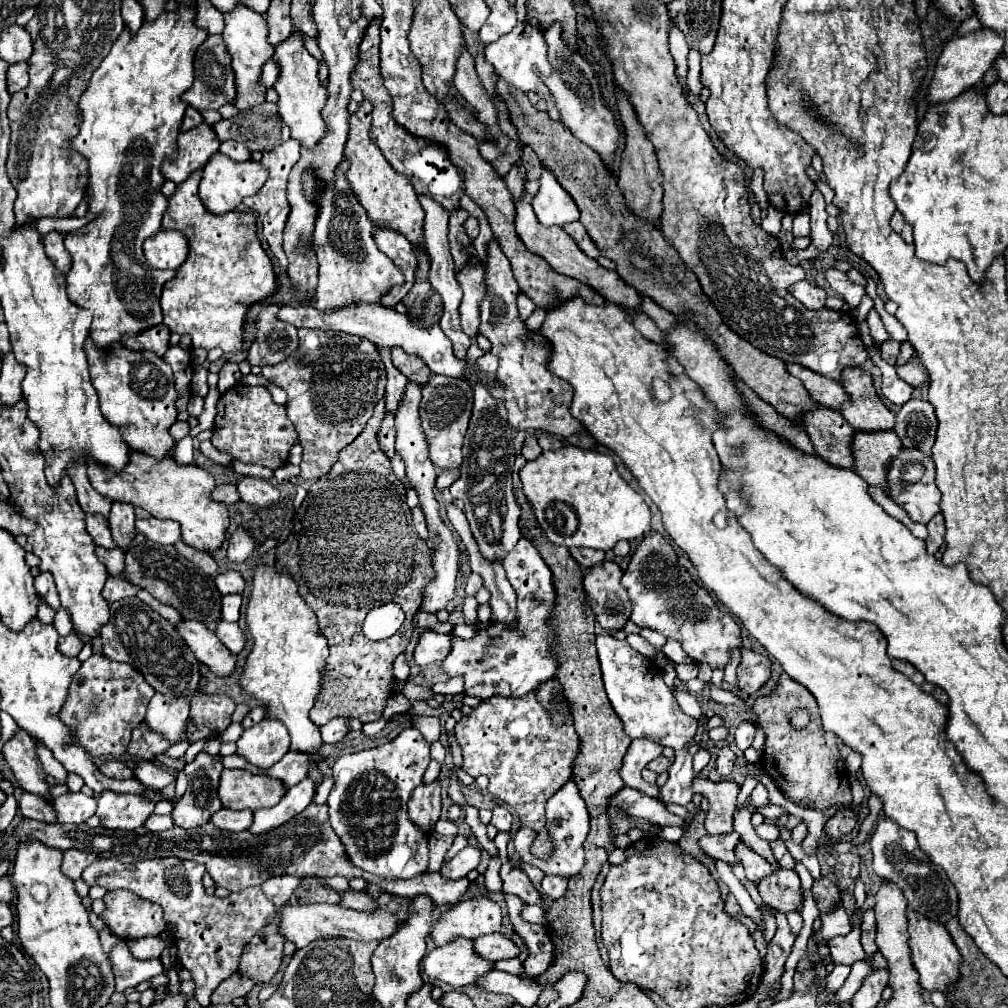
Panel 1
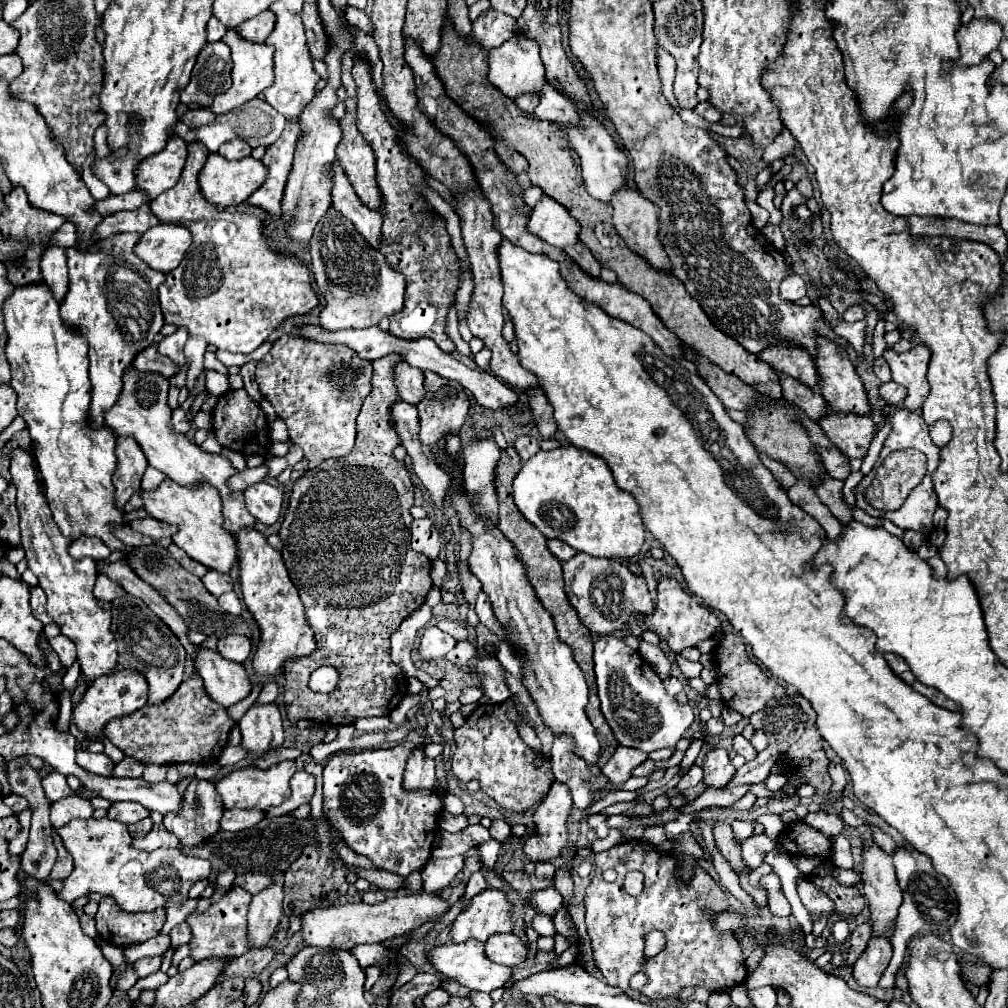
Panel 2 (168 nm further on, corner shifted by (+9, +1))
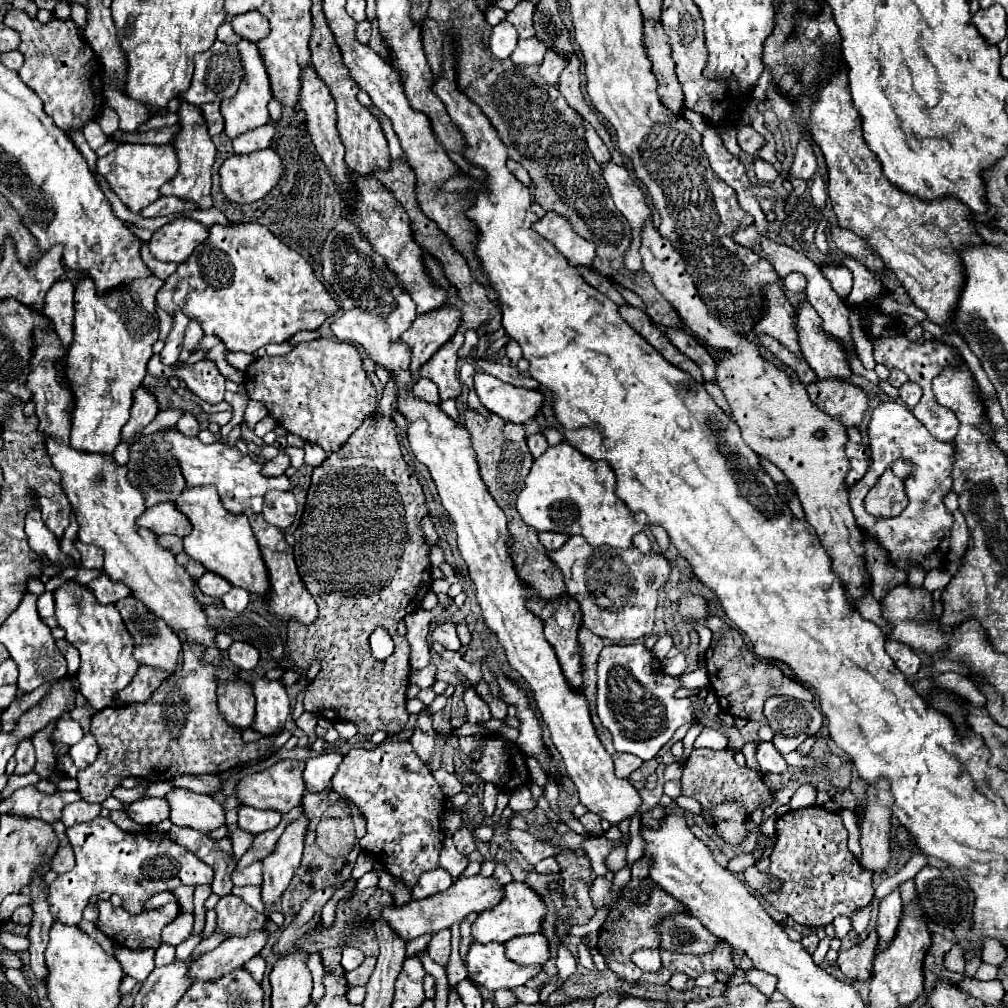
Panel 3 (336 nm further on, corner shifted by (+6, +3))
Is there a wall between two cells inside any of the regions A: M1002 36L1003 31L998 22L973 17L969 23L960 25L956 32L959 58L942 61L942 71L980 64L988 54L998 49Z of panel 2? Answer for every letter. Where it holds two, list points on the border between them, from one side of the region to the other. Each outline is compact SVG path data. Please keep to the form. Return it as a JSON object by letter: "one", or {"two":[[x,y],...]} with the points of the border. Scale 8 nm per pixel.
{"A":"one"}

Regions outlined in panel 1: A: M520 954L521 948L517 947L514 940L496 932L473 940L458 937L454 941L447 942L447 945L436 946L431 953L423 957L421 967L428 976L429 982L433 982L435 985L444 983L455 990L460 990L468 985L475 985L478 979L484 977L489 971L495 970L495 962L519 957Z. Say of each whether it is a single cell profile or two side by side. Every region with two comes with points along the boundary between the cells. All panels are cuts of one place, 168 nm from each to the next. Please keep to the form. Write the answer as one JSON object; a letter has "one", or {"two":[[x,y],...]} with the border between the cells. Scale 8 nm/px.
{"A":{"two":[[473,940],[473,949],[483,958],[494,962]]}}

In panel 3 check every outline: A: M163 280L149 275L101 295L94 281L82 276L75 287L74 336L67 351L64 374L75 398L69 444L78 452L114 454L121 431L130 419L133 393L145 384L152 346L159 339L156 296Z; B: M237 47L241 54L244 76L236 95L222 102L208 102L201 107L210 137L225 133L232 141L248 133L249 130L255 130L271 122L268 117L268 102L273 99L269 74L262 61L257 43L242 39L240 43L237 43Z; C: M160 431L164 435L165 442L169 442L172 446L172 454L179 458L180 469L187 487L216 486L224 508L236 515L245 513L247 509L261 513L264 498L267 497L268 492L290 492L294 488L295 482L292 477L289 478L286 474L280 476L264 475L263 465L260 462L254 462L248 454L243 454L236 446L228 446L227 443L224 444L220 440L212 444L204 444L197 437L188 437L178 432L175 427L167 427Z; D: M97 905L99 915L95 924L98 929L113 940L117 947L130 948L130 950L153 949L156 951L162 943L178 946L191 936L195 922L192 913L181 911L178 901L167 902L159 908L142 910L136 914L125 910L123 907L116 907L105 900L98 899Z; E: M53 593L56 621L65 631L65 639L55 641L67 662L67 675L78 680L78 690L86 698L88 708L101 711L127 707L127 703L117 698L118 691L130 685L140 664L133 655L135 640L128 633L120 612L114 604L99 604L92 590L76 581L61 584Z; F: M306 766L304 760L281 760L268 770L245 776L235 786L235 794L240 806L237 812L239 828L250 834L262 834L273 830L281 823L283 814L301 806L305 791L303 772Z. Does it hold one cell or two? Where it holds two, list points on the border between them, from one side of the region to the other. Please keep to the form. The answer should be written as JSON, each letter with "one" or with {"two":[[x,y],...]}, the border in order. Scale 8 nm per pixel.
{"A":"one","B":{"two":[[221,102],[220,110],[224,120],[224,132]]},"C":"one","D":{"two":[[181,911],[162,930],[160,936],[163,942]]},"E":{"two":[[65,638],[78,652],[80,658],[75,675]]},"F":{"two":[[240,805],[244,804],[258,809],[272,809],[282,815]]}}

